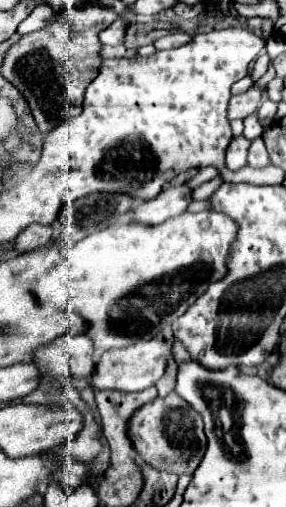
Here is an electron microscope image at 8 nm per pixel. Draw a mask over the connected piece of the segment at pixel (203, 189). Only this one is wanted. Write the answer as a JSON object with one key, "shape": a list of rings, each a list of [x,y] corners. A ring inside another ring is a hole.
{"shape":[[[220,176],[215,177],[211,181],[204,183],[200,187],[192,191],[193,201],[204,200],[209,198],[221,185],[222,179]]]}

